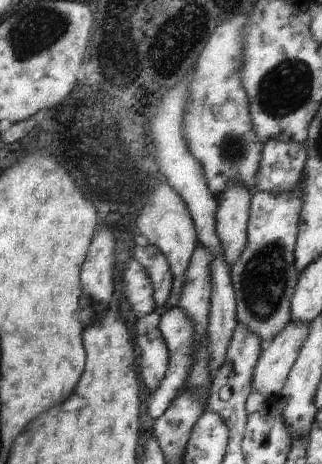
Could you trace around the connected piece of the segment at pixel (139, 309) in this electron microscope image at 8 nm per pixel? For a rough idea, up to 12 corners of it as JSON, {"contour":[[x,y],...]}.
{"contour":[[128,260],[122,278],[137,315],[157,309],[152,282],[141,264]]}

